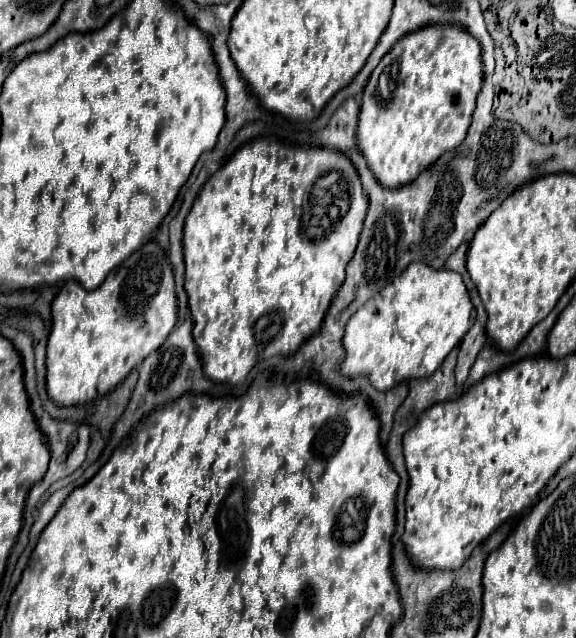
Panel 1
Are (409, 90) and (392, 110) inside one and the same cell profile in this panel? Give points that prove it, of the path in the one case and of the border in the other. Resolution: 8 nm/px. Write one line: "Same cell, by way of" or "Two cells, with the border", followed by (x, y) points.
Same cell, by way of (405, 104)

